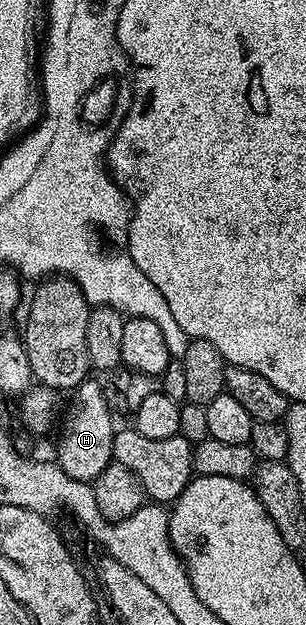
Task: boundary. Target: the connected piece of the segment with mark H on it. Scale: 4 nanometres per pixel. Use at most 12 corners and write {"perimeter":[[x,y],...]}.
{"perimeter":[[74,389],[56,461],[90,483],[113,460],[107,392]]}

